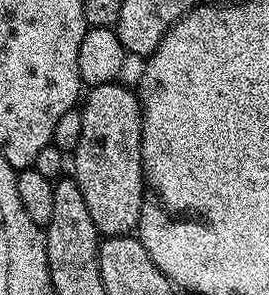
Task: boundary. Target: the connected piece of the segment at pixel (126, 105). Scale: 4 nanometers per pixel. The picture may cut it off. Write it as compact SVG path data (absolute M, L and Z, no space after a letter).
M122 81L105 83L93 88L90 96L85 96L86 104L84 99L80 107L83 132L72 154L72 177L80 185L88 213L92 213L92 221L96 221L96 229L102 237L131 234L140 221L142 202L146 196L146 174L142 172L142 101L124 84Z

